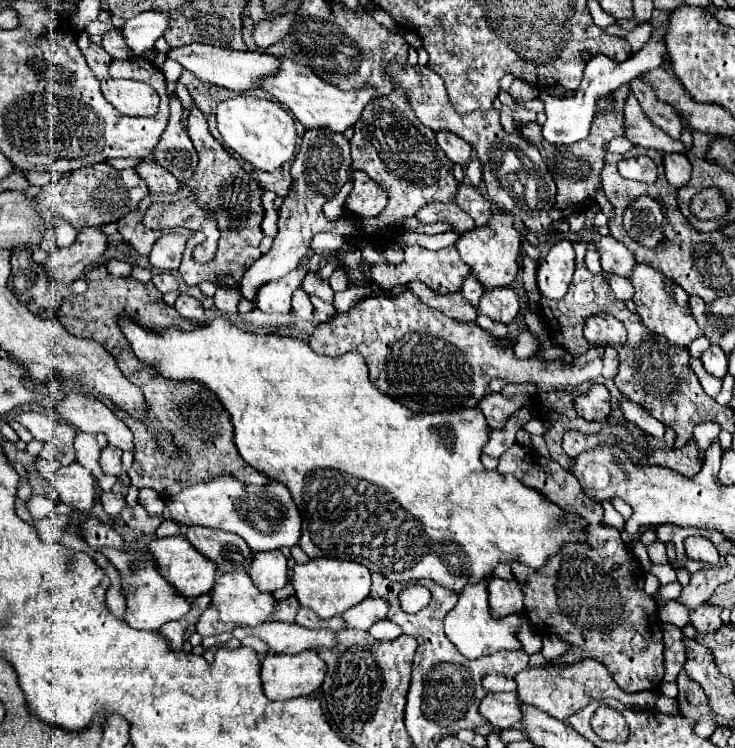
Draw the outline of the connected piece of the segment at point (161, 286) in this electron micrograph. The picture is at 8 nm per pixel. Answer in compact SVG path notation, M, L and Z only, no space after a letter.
M163 271L163 273L155 273L151 281L153 281L153 285L155 285L155 287L157 287L161 293L179 291L179 285L177 285L177 281L175 281L173 273L169 273L169 271Z

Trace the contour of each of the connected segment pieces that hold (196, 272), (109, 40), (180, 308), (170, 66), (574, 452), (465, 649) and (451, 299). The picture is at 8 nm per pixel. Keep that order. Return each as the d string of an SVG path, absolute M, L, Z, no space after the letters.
M193 105L189 109L187 133L197 149L199 165L197 165L191 181L185 183L183 189L173 193L175 197L171 197L171 201L185 197L185 191L193 191L201 203L211 203L211 209L215 209L215 215L217 215L217 225L221 229L221 239L219 239L219 249L217 249L215 259L209 261L207 265L201 265L189 253L183 253L179 273L187 285L199 285L201 281L211 281L217 287L237 289L243 273L261 257L261 251L257 249L259 241L263 239L261 189L253 181L253 177L241 169L237 159L209 133L207 117L201 113L201 109L197 105Z
M111 29L107 33L103 33L103 41L101 41L103 49L113 57L113 59L127 59L127 57L133 57L131 55L131 49L127 49L125 45L125 39L119 31Z
M181 293L173 305L177 309L177 313L189 321L203 321L205 319L205 313L203 313L203 305L199 299L187 295L187 293Z
M166 59L163 67L161 68L162 73L165 75L167 81L177 81L181 75L183 67L171 59Z
M571 431L571 433L567 433L567 435L563 437L563 449L567 451L567 455L569 455L571 459L575 459L579 453L589 451L589 449L593 449L593 447L597 447L597 445L603 445L599 433L597 433L597 435L581 435L581 433Z
M483 579L479 583L463 587L457 605L445 617L445 633L447 633L449 641L453 645L457 645L457 649L463 657L475 659L475 657L495 653L499 649L521 649L521 645L515 637L515 629L519 629L521 623L523 623L523 619L519 619L519 615L509 615L503 619L495 619L491 615L489 595L487 595L487 579Z
M409 283L407 287L419 297L419 301L423 301L425 305L429 305L433 309L439 309L441 313L445 313L447 317L451 317L455 321L469 323L469 321L475 321L475 317L477 317L475 307L459 291L457 293L439 295L439 293L433 293L423 283Z

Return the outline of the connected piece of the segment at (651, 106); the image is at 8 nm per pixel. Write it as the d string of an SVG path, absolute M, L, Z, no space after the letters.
M637 78L631 81L630 87L633 95L637 97L643 113L655 127L665 131L669 137L681 137L683 123L679 121L679 115L675 113L675 109L671 109L671 105L667 105L655 97L650 84L643 83L641 79Z

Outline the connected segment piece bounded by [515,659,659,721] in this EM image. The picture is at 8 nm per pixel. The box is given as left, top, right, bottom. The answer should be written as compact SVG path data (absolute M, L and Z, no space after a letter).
M583 659L579 663L569 663L569 665L547 663L545 667L527 667L515 675L515 683L517 683L519 699L523 703L529 703L561 721L565 721L571 713L579 711L587 703L605 699L605 697L619 699L619 701L623 701L625 707L639 707L639 709L653 709L655 701L659 697L659 693L653 693L653 691L643 691L643 693L635 693L635 695L623 693L617 687L617 683L613 681L611 673L607 673L607 669L595 659Z

